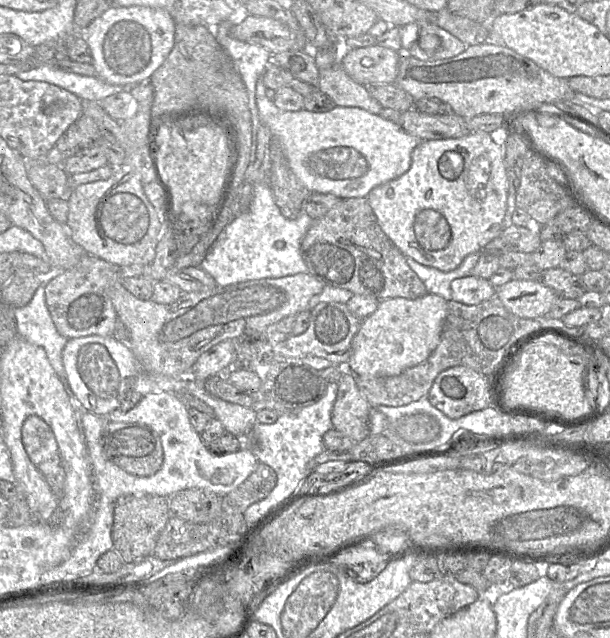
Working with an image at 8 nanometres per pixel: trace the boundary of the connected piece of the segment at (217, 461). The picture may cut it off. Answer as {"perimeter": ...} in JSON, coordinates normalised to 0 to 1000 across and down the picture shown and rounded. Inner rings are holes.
{"perimeter":[[[277,614],[239,618],[211,643],[190,641],[175,652],[162,652],[141,644],[134,665],[151,727],[156,771],[162,779],[175,781],[187,788],[202,776],[248,774],[279,779],[307,765],[339,766],[359,777],[369,777],[393,762],[416,740],[425,726],[408,704],[393,704],[366,713],[348,710],[311,663],[305,635],[290,619]],[[174,660],[238,665],[254,676],[267,701],[269,719],[262,737],[246,748],[226,748],[205,740],[179,723],[167,701],[167,676]]]}

